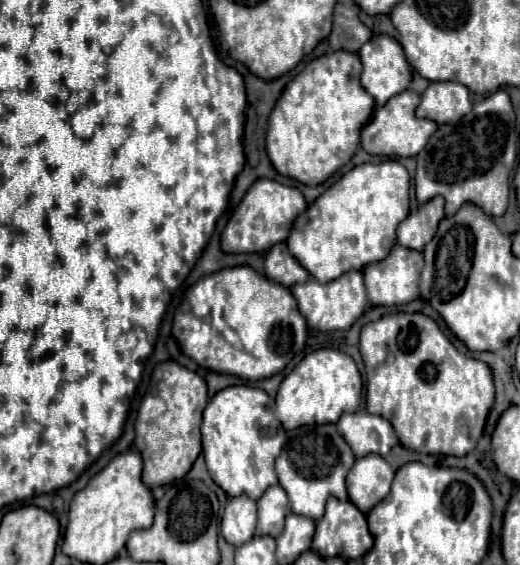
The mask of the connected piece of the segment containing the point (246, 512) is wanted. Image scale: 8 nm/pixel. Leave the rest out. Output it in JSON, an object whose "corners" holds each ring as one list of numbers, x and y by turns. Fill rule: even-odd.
{"corners":[[239,495,227,501,223,519,221,519,221,535,231,545,243,545,255,533,257,521,257,505,247,495]]}

